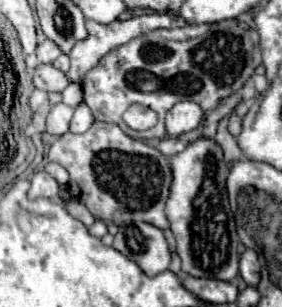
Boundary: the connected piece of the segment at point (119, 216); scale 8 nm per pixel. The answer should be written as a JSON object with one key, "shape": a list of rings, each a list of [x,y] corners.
{"shape":[[[94,122],[84,134],[66,132],[50,146],[48,160],[68,170],[72,196],[82,202],[94,218],[114,224],[150,222],[160,230],[170,226],[164,214],[172,182],[168,158],[158,148],[126,136],[116,124]]]}

